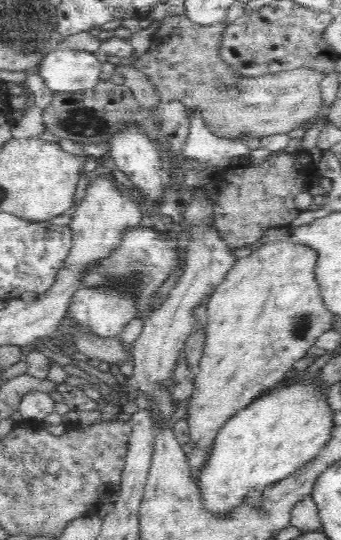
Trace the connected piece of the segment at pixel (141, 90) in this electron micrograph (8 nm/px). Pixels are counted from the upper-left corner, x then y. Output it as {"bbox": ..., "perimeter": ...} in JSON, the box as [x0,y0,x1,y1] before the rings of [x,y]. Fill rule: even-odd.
{"bbox":[114,63,163,109],"perimeter":[[[120,63],[114,65],[114,71],[121,73],[125,78],[125,86],[133,93],[133,98],[144,109],[154,109],[163,101],[158,96],[158,92],[146,74],[142,73],[133,65],[124,65]]]}

